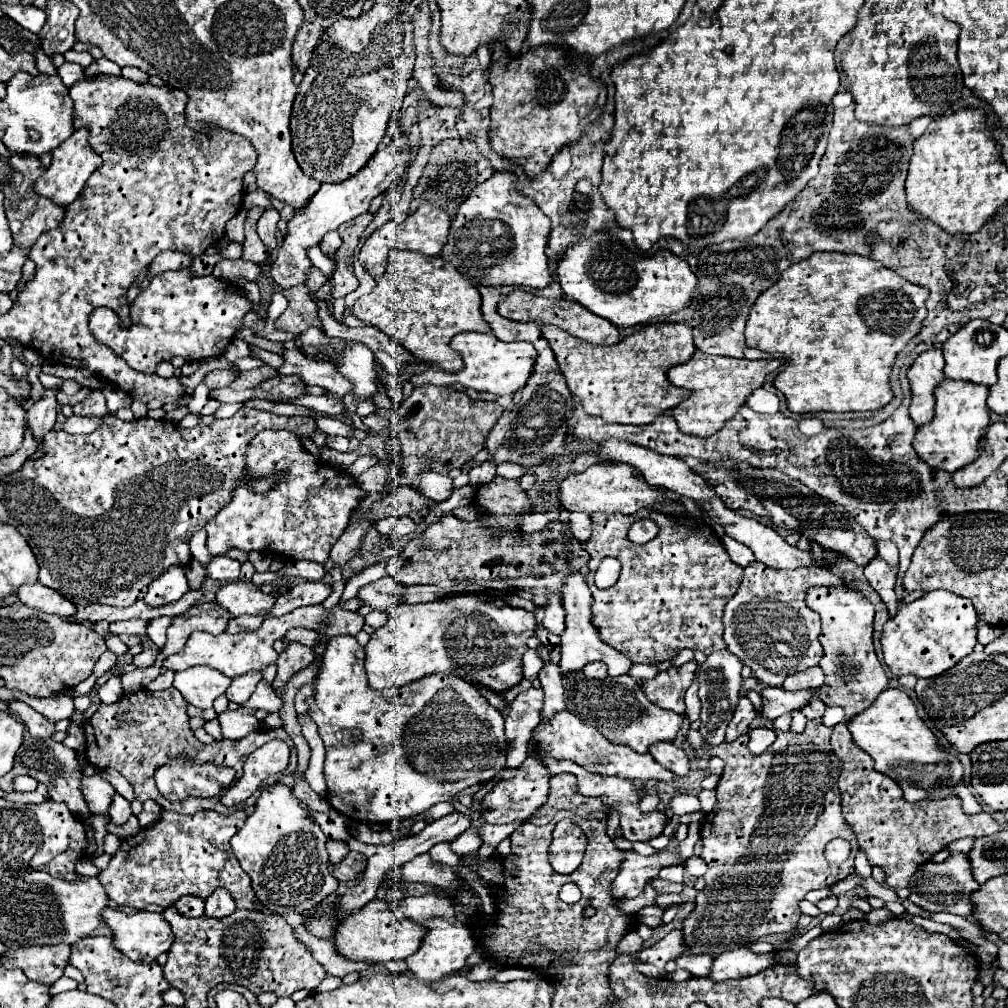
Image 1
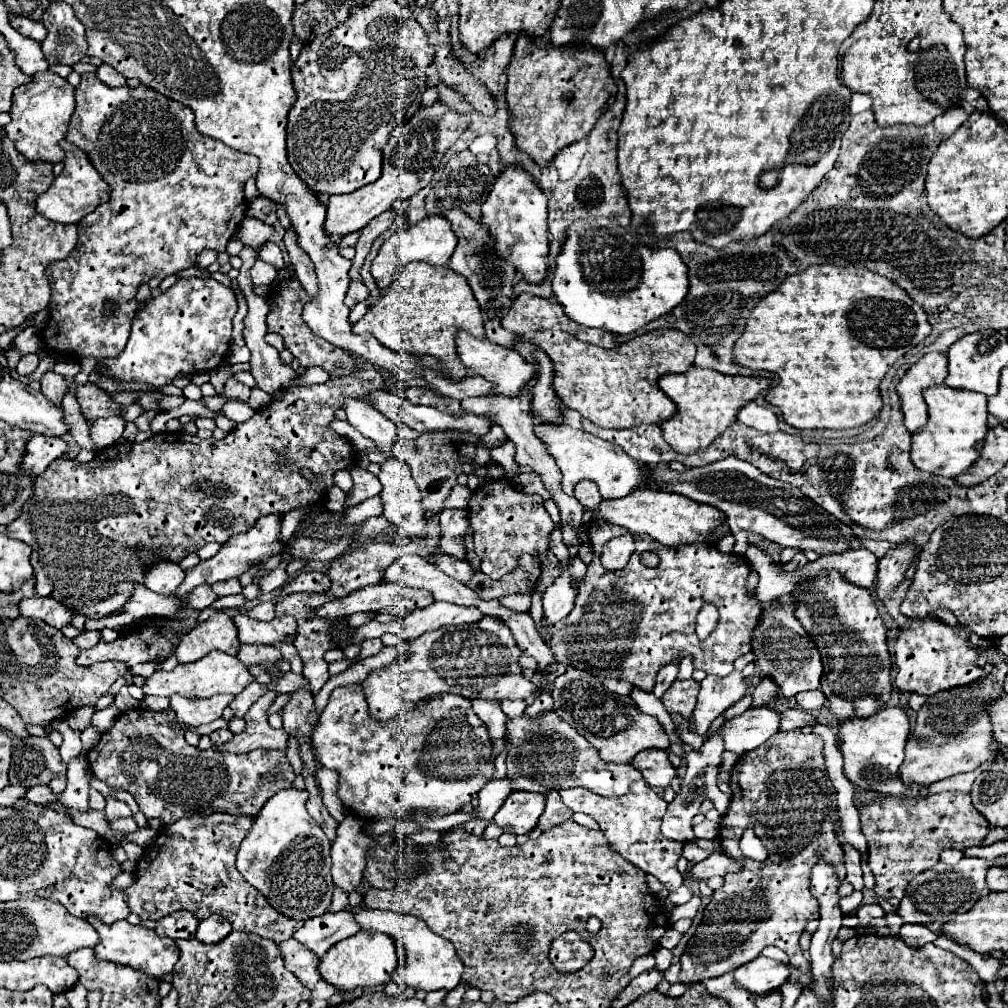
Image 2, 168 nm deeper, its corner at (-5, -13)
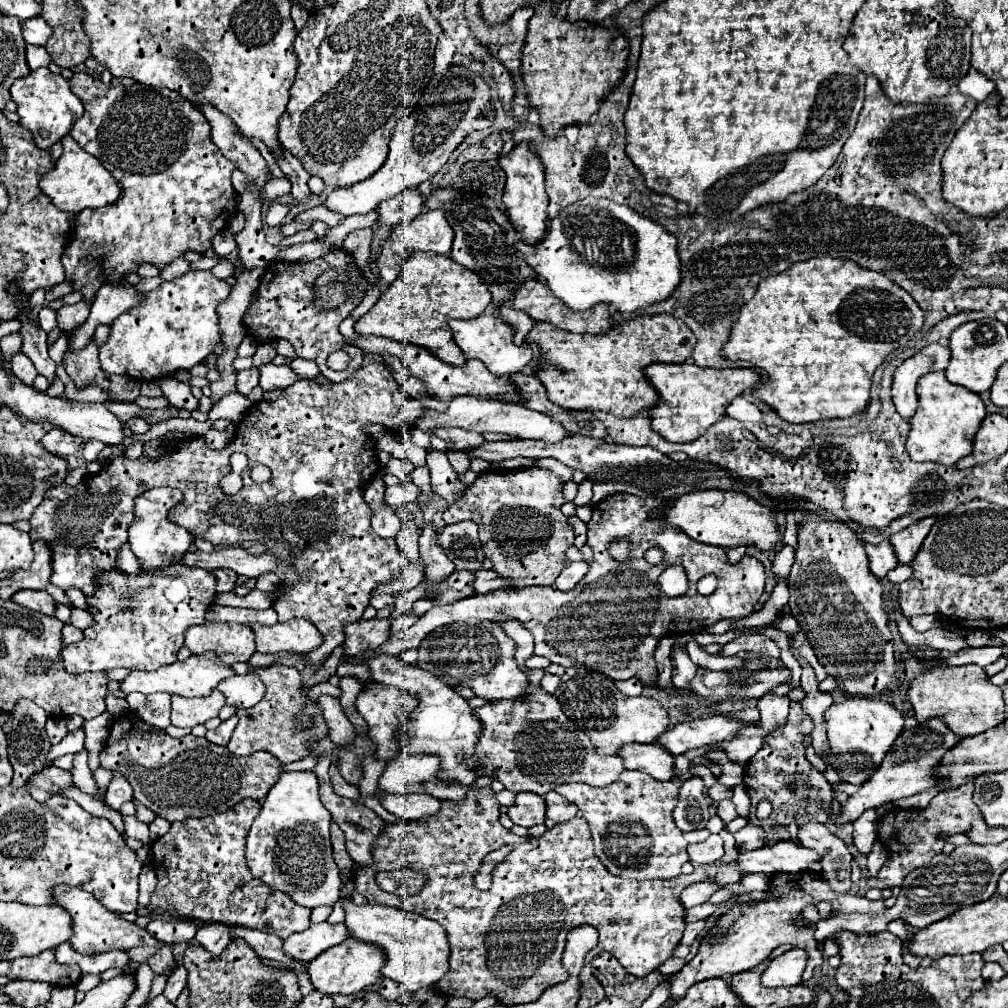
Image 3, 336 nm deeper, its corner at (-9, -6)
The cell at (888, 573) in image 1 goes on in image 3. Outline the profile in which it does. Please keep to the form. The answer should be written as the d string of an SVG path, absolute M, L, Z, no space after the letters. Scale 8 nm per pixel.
M933 516L923 518L923 520L915 522L913 526L905 528L905 530L901 530L901 532L897 532L897 534L893 534L893 536L889 538L901 564L909 564L909 562L915 558L915 554L917 554L917 550L921 548L925 536L929 534L933 522L935 522Z

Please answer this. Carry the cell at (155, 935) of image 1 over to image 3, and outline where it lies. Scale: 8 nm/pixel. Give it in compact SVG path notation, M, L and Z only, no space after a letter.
M61 884L51 890L51 896L55 900L55 906L61 906L71 916L73 936L69 938L69 944L73 946L73 950L77 950L81 954L101 954L101 952L109 952L109 950L131 950L131 948L145 946L145 944L155 946L155 948L163 946L163 942L157 942L145 928L139 928L133 922L127 922L121 916L117 916L115 912L107 910L101 902L97 902L89 892L83 892L81 888Z

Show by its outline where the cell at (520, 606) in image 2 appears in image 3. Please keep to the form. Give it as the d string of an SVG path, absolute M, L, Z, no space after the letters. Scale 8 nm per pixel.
M537 466L515 472L489 470L477 476L463 496L445 510L443 520L445 524L473 520L479 526L481 546L493 562L493 570L513 580L517 588L553 586L561 570L569 564L565 550L575 540L573 526L567 524L559 510L567 502L563 484L551 470Z

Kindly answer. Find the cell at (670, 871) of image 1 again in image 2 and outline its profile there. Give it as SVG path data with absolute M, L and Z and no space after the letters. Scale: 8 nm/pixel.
M645 781L637 783L637 791L629 791L621 797L601 797L597 793L591 793L583 787L571 787L571 789L561 789L561 799L563 803L571 809L571 811L579 811L579 813L587 813L591 815L601 831L605 833L607 841L611 843L611 847L621 853L627 861L631 861L635 867L639 867L645 873L655 875L663 885L667 885L669 891L675 891L675 885L683 883L681 873L677 871L675 863L681 857L683 851L683 843L679 841L671 841L665 839L665 835L661 833L661 819L665 815L665 799L653 789L649 787Z

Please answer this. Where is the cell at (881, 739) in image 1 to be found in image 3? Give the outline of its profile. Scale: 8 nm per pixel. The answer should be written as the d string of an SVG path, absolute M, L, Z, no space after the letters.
M847 698L843 702L835 702L825 712L827 724L827 744L829 750L825 752L829 758L829 766L833 770L863 770L863 768L877 768L881 758L889 752L889 746L897 740L903 730L903 714L895 710L889 702L875 700L875 698Z

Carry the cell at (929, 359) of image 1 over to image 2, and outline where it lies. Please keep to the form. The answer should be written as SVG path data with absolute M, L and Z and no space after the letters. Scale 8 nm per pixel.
M941 353L923 355L899 381L897 393L901 399L905 427L915 433L927 423L927 403L923 391L941 385L947 377L947 357Z

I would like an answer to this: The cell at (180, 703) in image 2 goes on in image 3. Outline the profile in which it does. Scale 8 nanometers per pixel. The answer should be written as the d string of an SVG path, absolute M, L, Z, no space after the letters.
M213 690L205 698L171 698L171 724L179 728L193 728L215 718L225 706L225 698L219 690Z

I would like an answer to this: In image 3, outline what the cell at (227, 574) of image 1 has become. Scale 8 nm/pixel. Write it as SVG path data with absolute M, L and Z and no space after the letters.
M213 570L211 572L217 580L217 586L215 590L217 592L231 592L235 588L235 580L237 580L237 574L233 570Z

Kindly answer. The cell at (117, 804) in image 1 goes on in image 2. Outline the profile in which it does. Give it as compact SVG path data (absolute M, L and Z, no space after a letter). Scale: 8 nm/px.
M107 799L107 807L105 807L105 815L109 821L117 821L117 819L123 819L123 817L133 817L131 809L121 803L121 801L115 801L115 799Z

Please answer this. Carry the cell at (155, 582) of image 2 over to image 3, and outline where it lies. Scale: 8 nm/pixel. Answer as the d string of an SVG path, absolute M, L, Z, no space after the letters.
M153 488L135 498L135 510L133 510L135 520L129 526L129 546L131 546L133 554L139 558L143 568L151 570L151 568L161 568L161 566L173 564L193 544L191 532L187 532L185 528L181 528L169 520L169 510L175 504L179 504L181 500L183 500L183 492L175 490L175 488Z

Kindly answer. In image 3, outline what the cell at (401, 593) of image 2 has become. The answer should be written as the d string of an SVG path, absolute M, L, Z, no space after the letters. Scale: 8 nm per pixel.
M453 572L449 580L437 586L437 598L433 598L433 604L451 604L473 596L475 594L473 582L475 582L473 572Z

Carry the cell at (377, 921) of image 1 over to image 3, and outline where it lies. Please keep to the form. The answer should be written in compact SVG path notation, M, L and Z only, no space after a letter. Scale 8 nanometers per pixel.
M345 940L333 948L325 950L325 954L319 954L313 962L309 962L307 972L311 976L313 988L327 996L357 994L363 988L367 988L379 980L381 962L385 962L385 958L381 958L381 950L377 950L377 946L365 946L365 942Z

